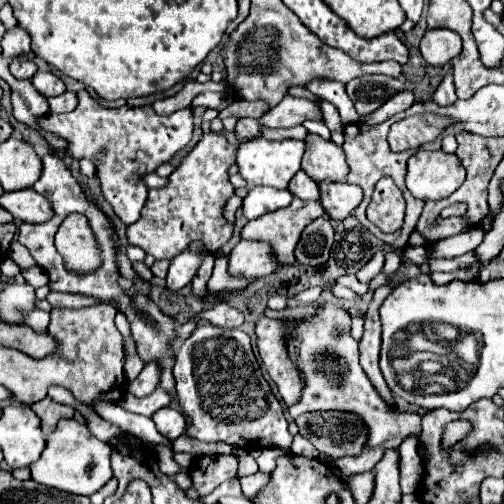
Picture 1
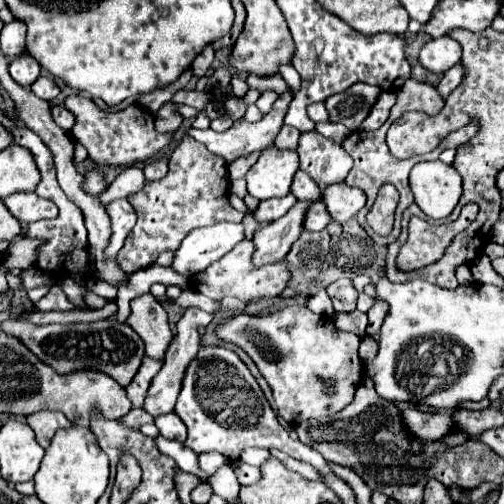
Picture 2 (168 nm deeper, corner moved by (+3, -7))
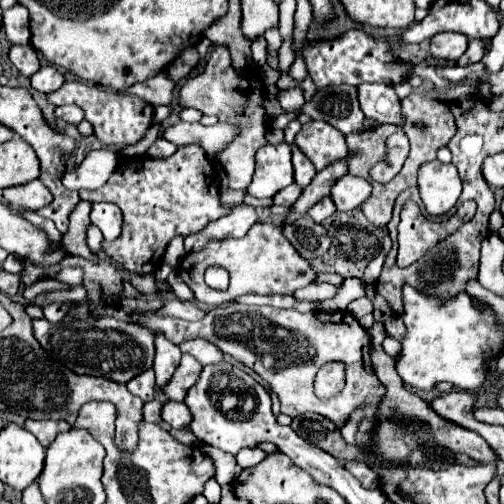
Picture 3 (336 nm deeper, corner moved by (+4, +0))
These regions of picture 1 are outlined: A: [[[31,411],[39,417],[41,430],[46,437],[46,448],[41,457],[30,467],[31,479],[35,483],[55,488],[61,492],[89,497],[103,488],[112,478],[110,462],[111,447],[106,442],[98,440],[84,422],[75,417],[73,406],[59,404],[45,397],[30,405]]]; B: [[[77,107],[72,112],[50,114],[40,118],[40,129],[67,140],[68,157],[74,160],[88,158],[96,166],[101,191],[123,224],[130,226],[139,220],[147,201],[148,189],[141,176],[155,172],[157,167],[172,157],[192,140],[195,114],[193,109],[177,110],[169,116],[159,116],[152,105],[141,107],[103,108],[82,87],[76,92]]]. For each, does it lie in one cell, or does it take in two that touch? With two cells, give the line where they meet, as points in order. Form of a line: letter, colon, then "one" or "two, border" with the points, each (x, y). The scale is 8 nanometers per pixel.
A: two, border (74, 417), (62, 418), (56, 424), (54, 430), (45, 436)
B: one

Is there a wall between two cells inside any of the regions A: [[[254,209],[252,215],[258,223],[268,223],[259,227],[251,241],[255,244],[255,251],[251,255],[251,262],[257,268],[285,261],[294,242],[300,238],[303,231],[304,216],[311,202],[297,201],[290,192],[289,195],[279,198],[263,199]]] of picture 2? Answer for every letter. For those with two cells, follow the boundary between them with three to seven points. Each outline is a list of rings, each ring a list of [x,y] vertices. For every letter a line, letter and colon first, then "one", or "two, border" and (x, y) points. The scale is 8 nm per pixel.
A: two, border (297, 201), (283, 215), (268, 223)

